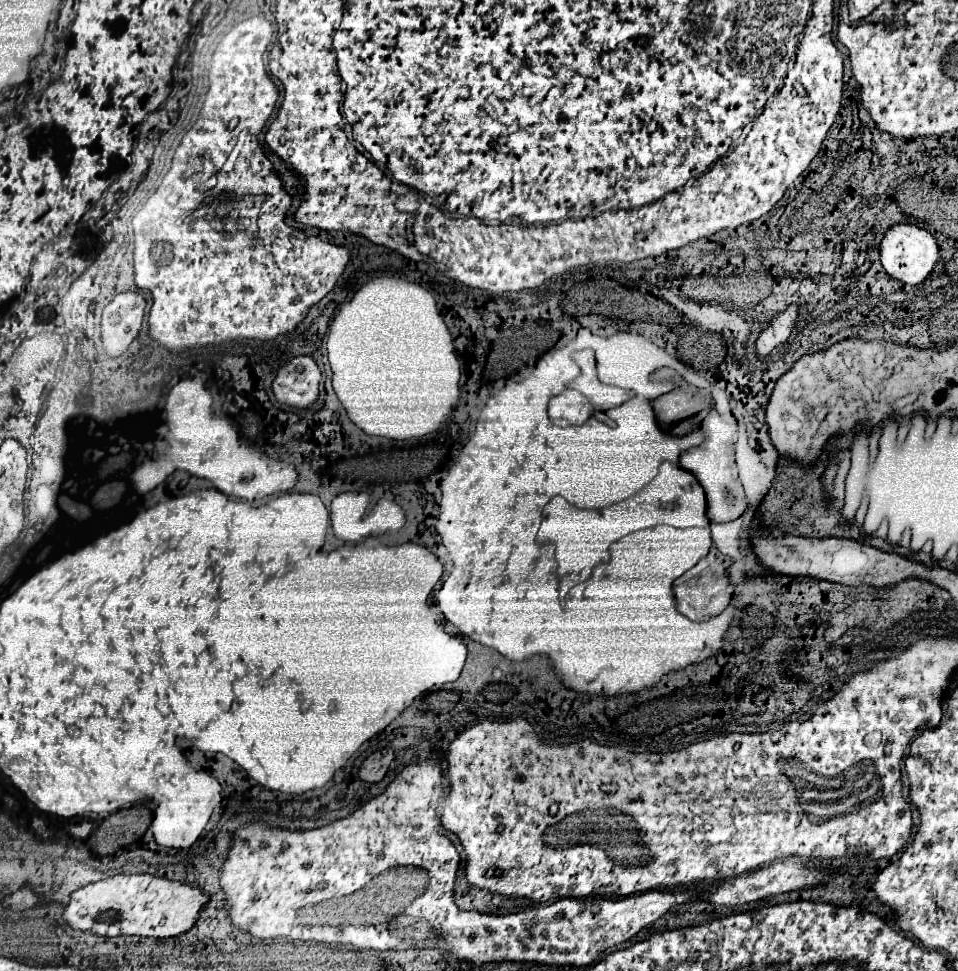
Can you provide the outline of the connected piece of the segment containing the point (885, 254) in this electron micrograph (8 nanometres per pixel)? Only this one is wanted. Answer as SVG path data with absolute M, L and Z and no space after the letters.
M894 224L884 232L884 238L880 242L880 262L884 266L884 270L904 282L904 284L922 284L932 268L936 266L936 260L940 260L940 248L934 240L934 236L930 232L926 232L924 228L918 228L914 224Z

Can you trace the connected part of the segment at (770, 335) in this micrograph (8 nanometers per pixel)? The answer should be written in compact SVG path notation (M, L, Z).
M796 304L788 306L788 310L784 310L782 314L778 314L760 334L758 342L756 342L756 354L758 356L766 356L774 346L786 342L786 338L790 336L794 324L796 324L798 312L796 312Z

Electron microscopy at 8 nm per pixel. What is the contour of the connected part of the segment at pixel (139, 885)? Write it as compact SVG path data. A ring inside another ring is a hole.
M118 874L94 884L88 884L70 896L64 920L74 930L92 930L98 936L150 936L150 938L176 938L188 932L200 918L200 910L210 902L210 896L188 884L156 878L150 874ZM112 910L114 920L100 920L98 916Z

